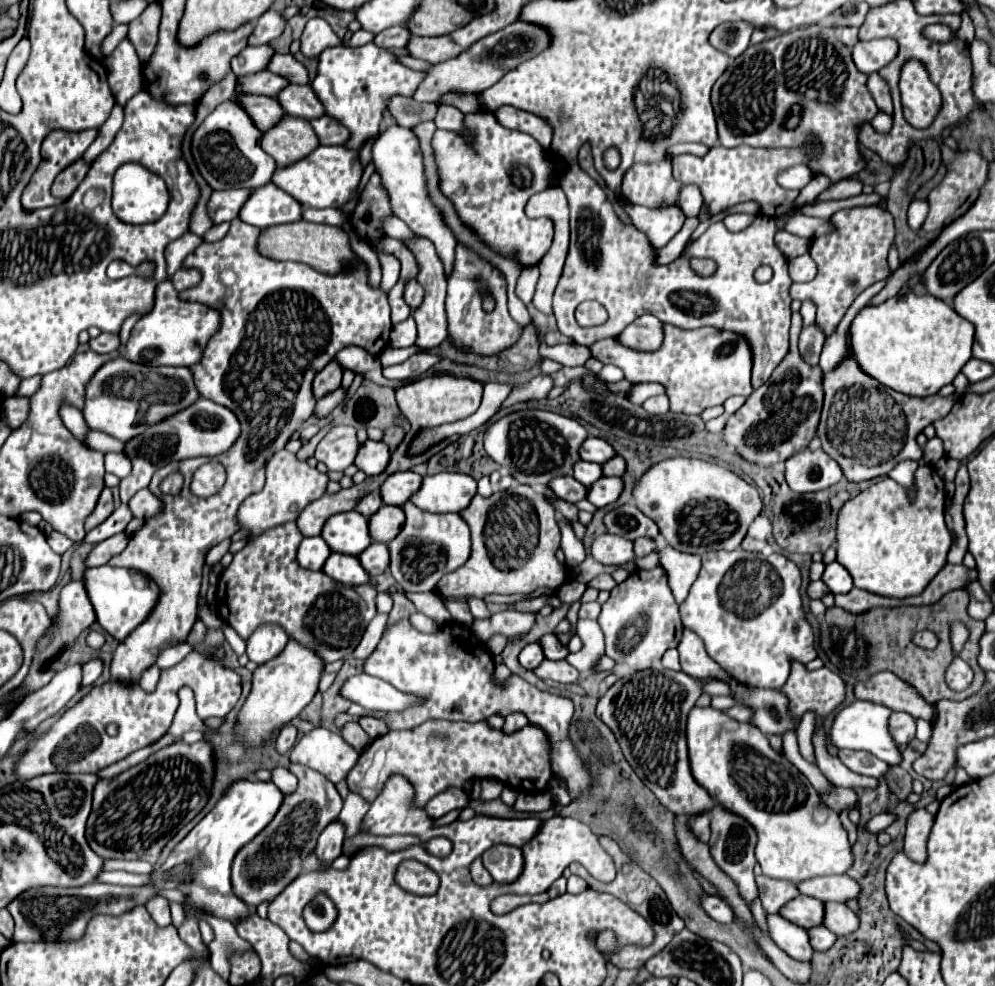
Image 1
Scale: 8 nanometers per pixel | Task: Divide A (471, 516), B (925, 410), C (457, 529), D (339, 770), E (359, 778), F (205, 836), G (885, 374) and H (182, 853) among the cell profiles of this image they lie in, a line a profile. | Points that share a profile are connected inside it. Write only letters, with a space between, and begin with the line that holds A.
A
B
C
D
E
F H
G

